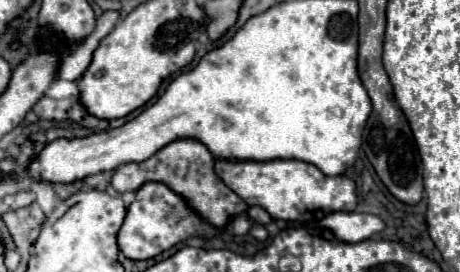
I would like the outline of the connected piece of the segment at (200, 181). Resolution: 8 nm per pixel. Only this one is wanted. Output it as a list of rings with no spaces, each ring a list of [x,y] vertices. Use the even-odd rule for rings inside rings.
[[[188,137],[176,139],[142,163],[120,165],[114,171],[112,187],[118,193],[128,193],[128,191],[136,193],[148,181],[158,181],[158,183],[168,185],[176,195],[186,199],[188,207],[198,217],[202,217],[204,221],[208,221],[208,225],[212,225],[214,229],[220,229],[220,231],[224,231],[232,223],[234,217],[240,217],[248,211],[248,205],[232,189],[228,189],[220,181],[220,177],[214,173],[214,157],[212,157],[210,149],[204,143],[200,143],[198,139],[188,139]]]

